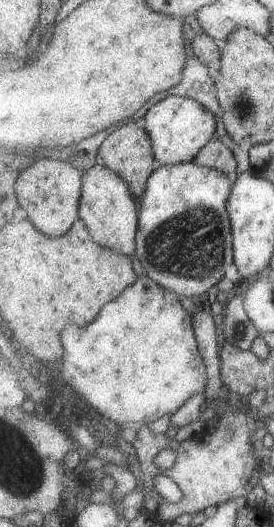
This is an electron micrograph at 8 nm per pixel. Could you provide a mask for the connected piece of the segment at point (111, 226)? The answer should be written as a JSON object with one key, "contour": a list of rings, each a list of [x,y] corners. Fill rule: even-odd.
{"contour":[[[98,163],[84,173],[81,192],[79,217],[87,223],[94,241],[102,247],[129,256],[134,254],[137,248],[138,211],[140,210],[132,197],[133,191],[128,182],[104,163]]]}

